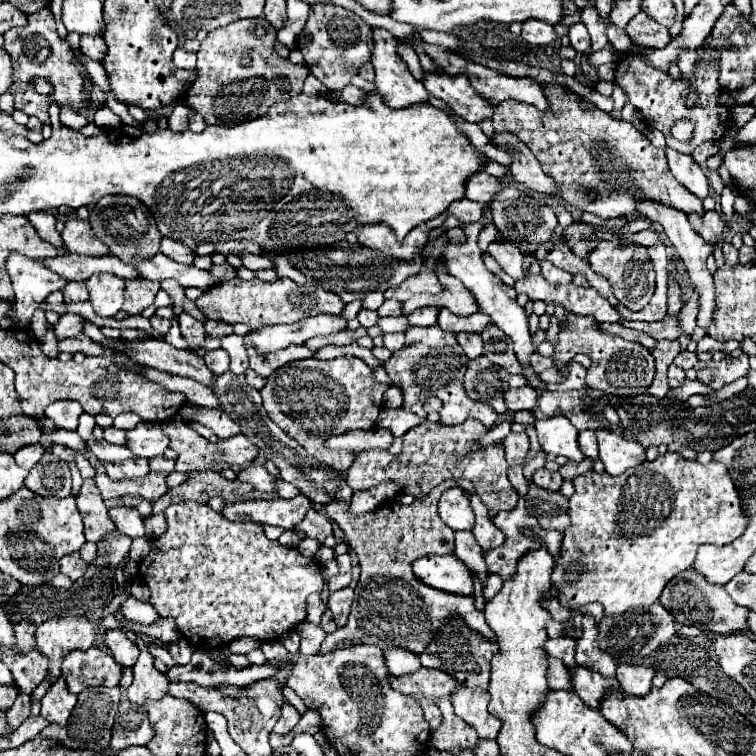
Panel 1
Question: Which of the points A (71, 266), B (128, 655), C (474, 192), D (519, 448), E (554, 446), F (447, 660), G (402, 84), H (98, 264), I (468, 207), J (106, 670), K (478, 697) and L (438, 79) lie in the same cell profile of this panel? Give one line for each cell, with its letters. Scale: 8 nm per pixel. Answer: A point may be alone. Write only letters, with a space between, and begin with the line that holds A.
A H
B
C
D
E
F
G
I
J
K
L

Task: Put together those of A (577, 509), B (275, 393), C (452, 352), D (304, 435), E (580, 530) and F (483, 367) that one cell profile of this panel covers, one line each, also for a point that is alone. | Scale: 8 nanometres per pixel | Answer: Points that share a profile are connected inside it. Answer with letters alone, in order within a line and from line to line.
A E
B D
C
F

